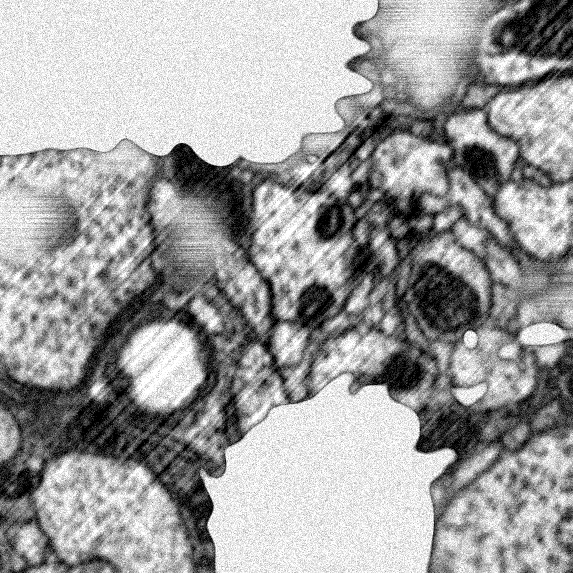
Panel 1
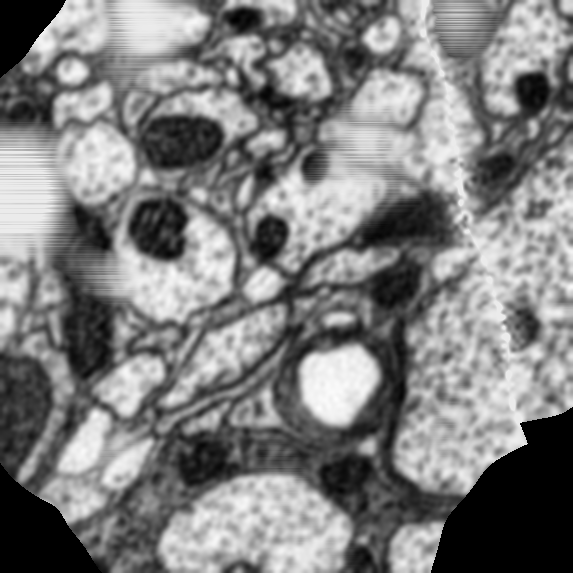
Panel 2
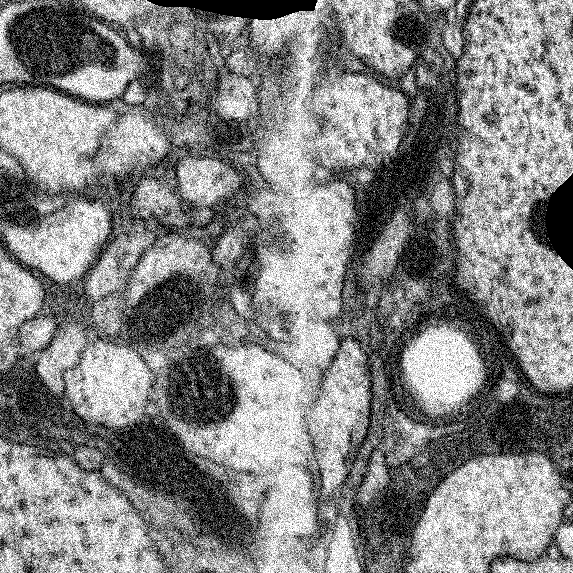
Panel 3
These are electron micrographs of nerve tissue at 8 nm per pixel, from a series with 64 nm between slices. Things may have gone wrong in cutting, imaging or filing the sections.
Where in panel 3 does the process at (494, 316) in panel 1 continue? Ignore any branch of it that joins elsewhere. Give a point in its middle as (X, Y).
(108, 315)

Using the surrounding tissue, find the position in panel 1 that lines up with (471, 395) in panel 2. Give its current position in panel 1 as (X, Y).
(58, 285)

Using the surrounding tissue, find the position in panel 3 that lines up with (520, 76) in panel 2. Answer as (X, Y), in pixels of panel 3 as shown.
(390, 28)

